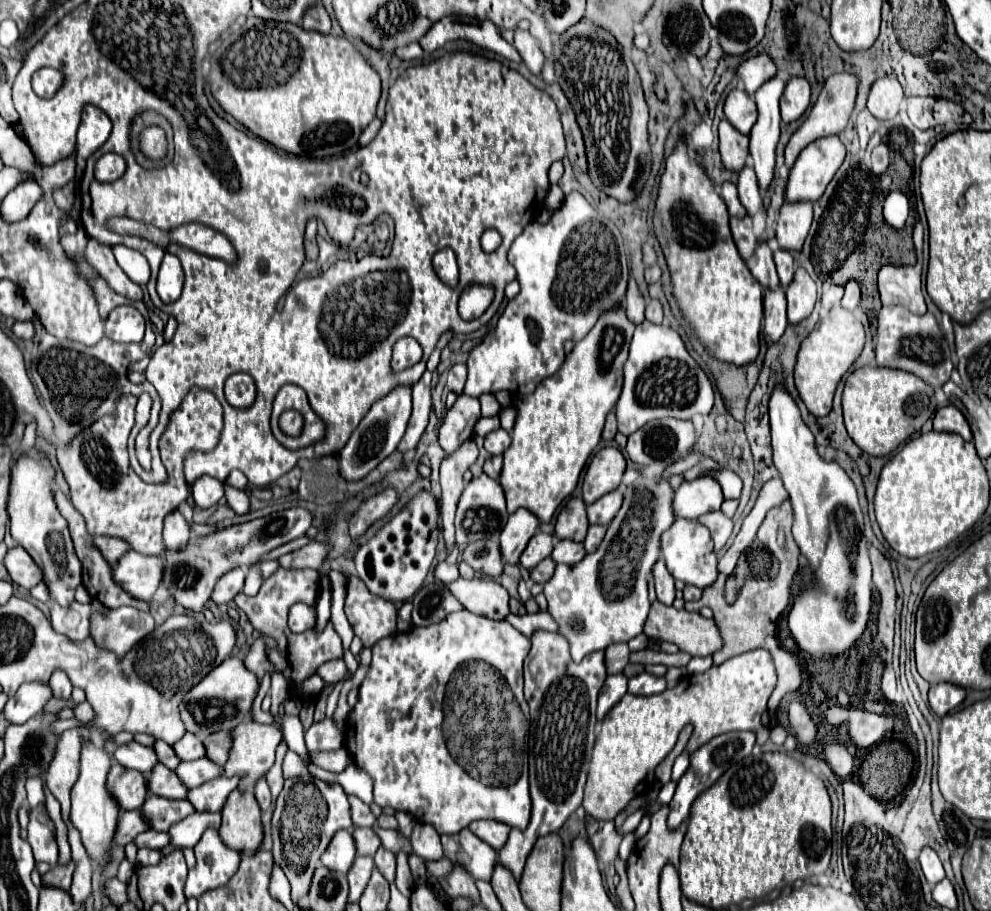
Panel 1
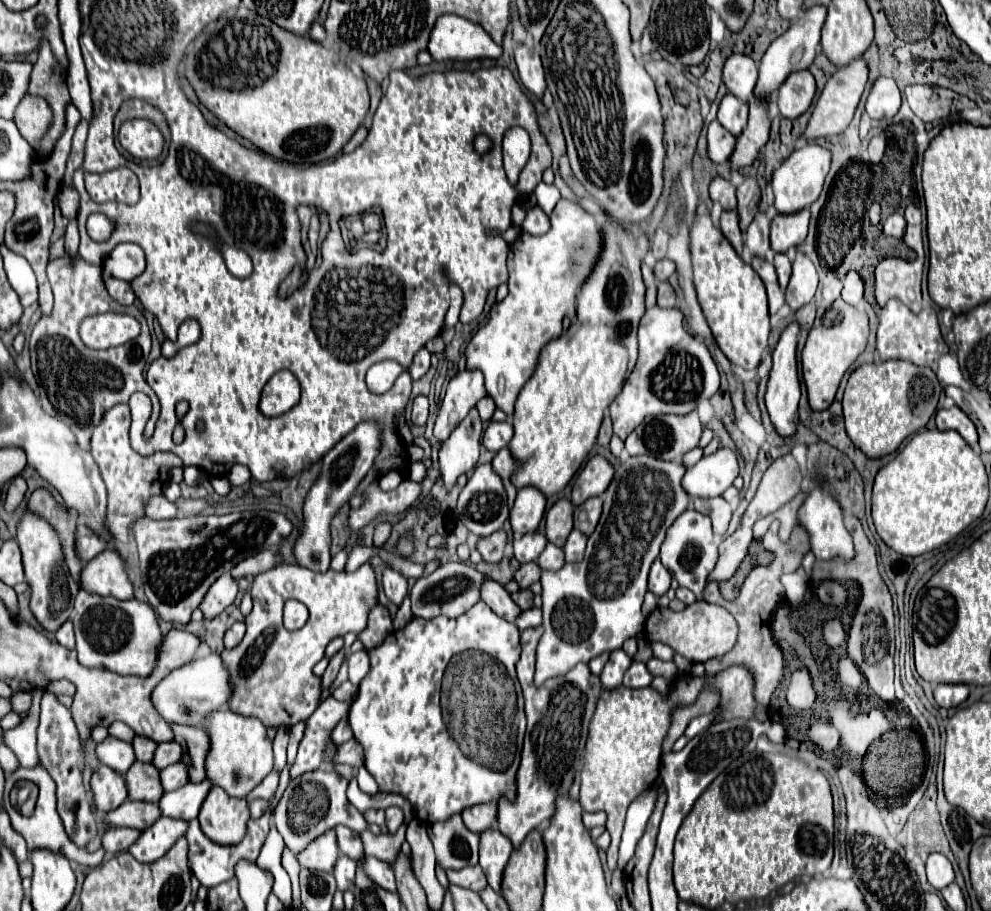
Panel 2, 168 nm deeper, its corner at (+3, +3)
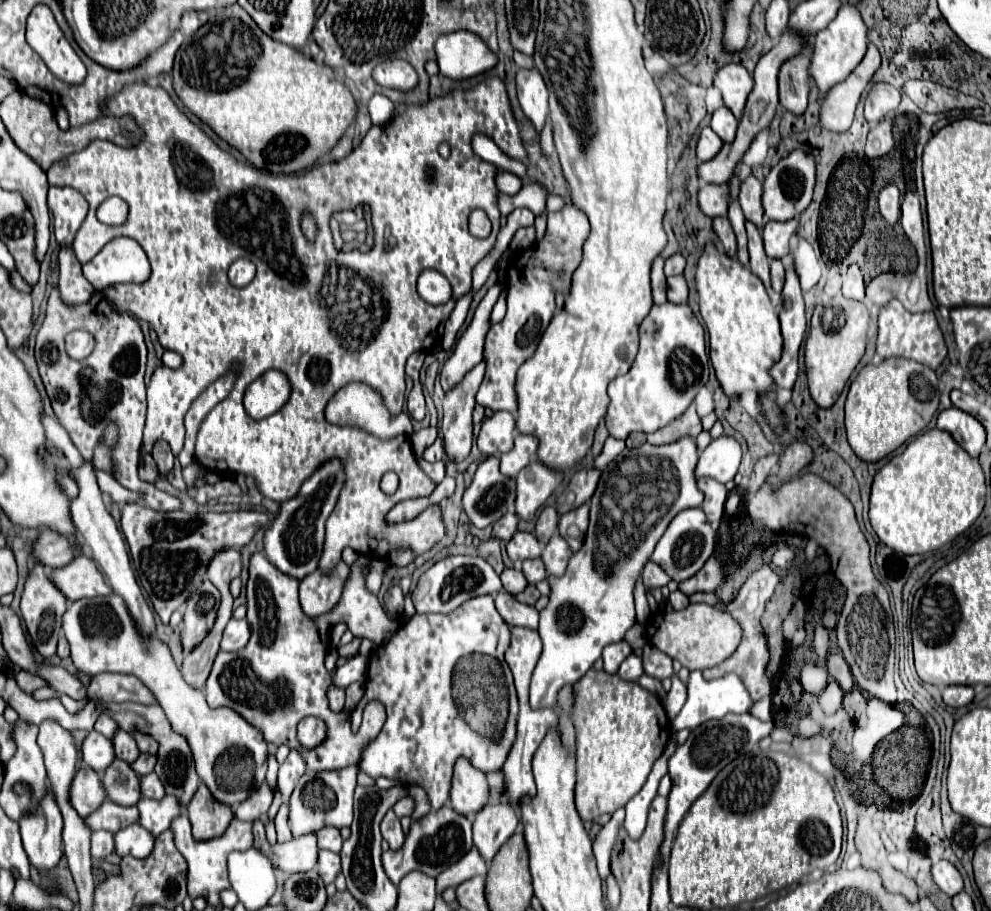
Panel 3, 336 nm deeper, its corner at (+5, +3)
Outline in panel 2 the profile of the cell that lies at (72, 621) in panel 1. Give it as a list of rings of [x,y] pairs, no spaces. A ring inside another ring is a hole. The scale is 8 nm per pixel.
[[[66,621],[56,633],[54,633],[56,641],[68,649],[74,649],[76,647],[76,637],[74,637],[74,631],[72,631],[72,621]]]

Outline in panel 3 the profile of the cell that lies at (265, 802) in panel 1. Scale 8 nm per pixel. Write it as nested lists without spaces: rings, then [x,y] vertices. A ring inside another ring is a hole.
[[[254,821],[254,847],[262,851],[274,869],[280,869],[288,875],[310,871],[316,867],[318,859],[318,847],[316,847],[316,835],[302,835],[291,841],[274,845],[268,843],[262,821]]]

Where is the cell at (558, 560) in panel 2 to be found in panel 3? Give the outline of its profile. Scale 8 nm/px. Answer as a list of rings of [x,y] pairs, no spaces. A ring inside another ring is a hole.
[[[528,559],[528,561],[524,561],[522,563],[522,573],[524,573],[524,577],[526,577],[526,581],[530,585],[546,579],[546,569],[544,569],[542,559]]]

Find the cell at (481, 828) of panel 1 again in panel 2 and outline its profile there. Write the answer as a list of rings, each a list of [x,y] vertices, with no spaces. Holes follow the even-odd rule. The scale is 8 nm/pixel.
[[[486,803],[486,805],[474,805],[466,811],[462,811],[464,825],[474,831],[474,833],[484,833],[496,825],[496,803]]]

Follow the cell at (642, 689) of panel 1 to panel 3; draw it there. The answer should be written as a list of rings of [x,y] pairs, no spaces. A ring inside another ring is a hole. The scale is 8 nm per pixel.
[[[630,653],[624,661],[622,661],[622,665],[620,665],[620,669],[618,669],[618,675],[624,679],[624,681],[638,681],[638,677],[644,673],[644,669],[642,669],[642,659],[638,657],[638,655],[634,655],[634,653]]]

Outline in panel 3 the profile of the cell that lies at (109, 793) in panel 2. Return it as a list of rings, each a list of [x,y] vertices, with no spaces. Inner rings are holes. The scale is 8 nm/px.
[[[80,767],[74,775],[74,783],[70,785],[70,805],[78,815],[88,817],[100,803],[106,799],[106,791],[102,789],[100,775],[90,771],[90,767]]]

